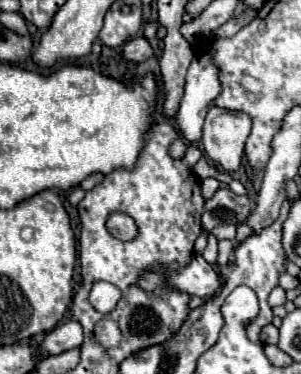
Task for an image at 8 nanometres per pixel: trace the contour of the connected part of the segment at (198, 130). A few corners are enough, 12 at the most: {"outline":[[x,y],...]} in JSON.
{"outline":[[208,55],[188,69],[176,115],[186,143],[200,143],[206,111],[218,93]]}

